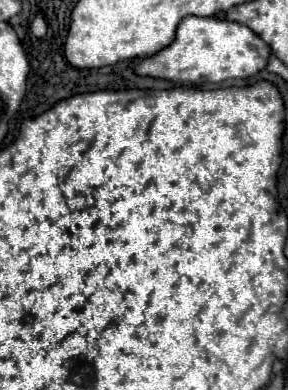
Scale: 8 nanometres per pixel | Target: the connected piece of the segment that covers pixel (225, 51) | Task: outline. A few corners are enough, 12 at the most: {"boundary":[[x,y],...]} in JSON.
{"boundary":[[187,16],[137,76],[255,76],[269,46],[243,24]]}

